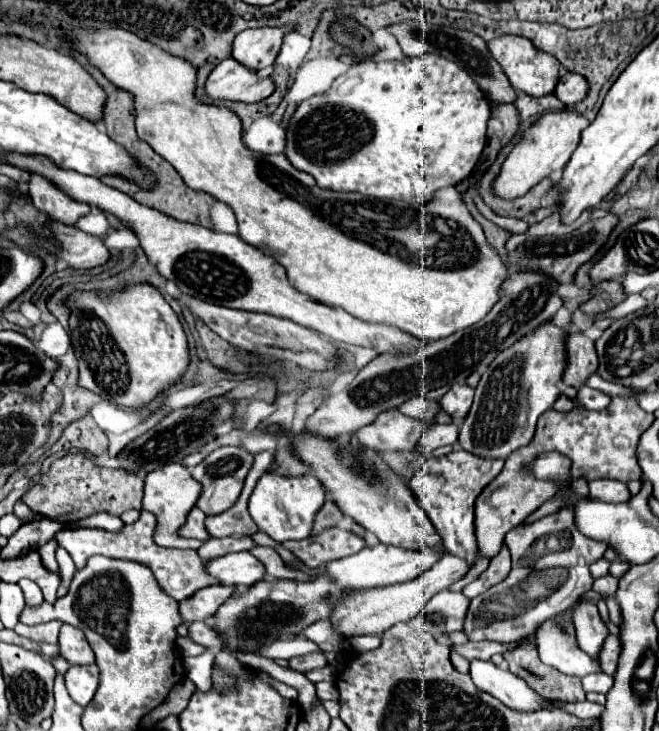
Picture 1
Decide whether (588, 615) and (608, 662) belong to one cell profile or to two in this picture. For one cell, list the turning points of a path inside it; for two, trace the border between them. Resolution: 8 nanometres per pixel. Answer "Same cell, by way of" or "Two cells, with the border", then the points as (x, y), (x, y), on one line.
Two cells, with the border (596, 660), (598, 659), (599, 651), (600, 648), (603, 646), (604, 640), (607, 638), (607, 635), (610, 634)

